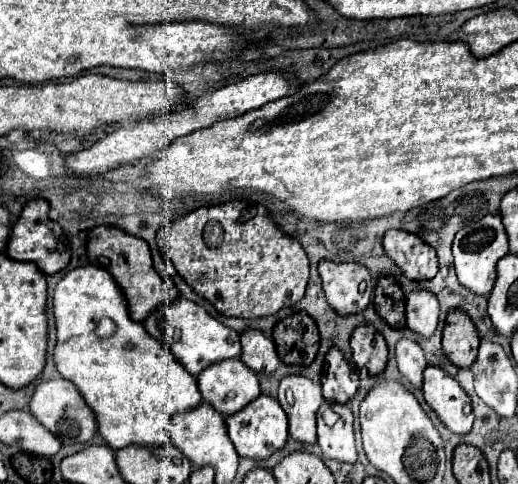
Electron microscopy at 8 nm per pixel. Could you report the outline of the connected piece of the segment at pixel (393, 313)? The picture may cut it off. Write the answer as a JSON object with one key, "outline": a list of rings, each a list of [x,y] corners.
{"outline":[[[380,278],[374,290],[374,308],[378,316],[394,330],[406,328],[406,298],[392,278]]]}

